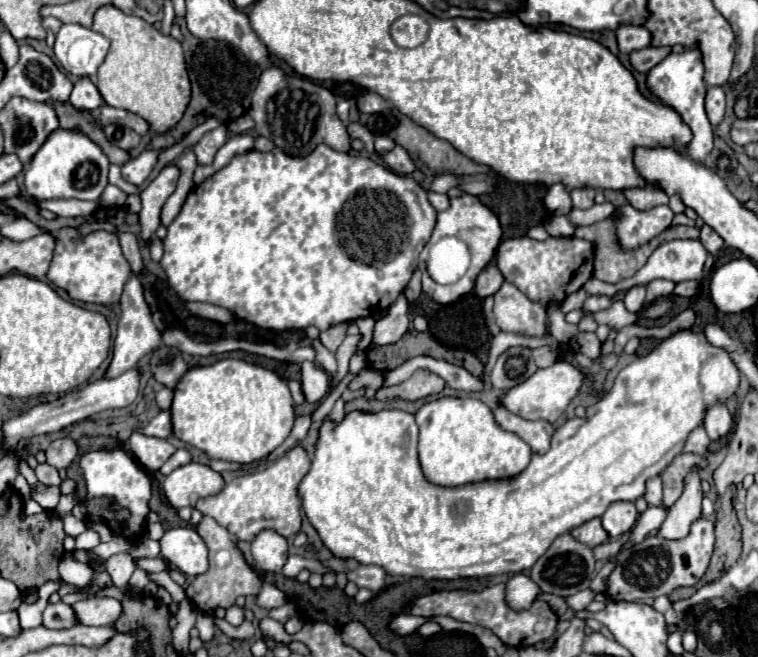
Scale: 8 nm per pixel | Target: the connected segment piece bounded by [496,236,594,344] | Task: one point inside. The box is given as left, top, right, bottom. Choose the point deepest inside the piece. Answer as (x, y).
(547, 272)

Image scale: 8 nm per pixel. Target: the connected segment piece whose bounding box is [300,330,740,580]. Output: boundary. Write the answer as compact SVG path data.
M680 330L680 332L672 334L670 338L662 340L650 354L638 358L636 362L632 362L624 370L620 370L620 374L614 380L612 390L596 402L596 406L594 406L596 412L586 416L584 420L582 418L566 420L560 428L556 428L556 432L552 434L548 452L532 454L532 460L530 460L528 468L522 470L518 476L500 478L500 480L484 480L484 482L464 484L464 486L456 486L456 488L434 486L424 478L420 462L418 462L418 450L416 450L416 446L418 446L418 424L416 424L412 414L400 412L400 410L382 410L378 414L350 412L350 414L346 414L346 418L340 424L332 424L330 418L326 418L322 428L320 428L320 438L316 442L316 452L314 452L314 458L312 458L310 472L304 476L304 480L300 484L302 506L304 506L304 512L306 512L308 520L318 530L324 546L334 556L354 558L360 564L376 564L392 576L410 576L410 578L418 576L418 578L424 578L424 580L454 580L454 578L484 578L484 576L498 576L498 574L518 574L522 570L532 568L534 562L554 542L556 536L568 534L570 530L574 530L576 526L580 526L580 524L584 524L592 518L600 518L612 502L620 502L620 500L622 502L636 502L638 498L642 498L644 490L646 490L646 480L662 474L662 470L682 452L688 434L694 428L704 424L706 412L712 406L722 404L728 398L732 398L736 394L738 386L740 386L740 370L724 348L712 346L706 340L704 332Z

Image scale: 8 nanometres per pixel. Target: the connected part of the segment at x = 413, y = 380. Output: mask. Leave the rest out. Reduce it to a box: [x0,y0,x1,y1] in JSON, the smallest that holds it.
[376,370,446,402]

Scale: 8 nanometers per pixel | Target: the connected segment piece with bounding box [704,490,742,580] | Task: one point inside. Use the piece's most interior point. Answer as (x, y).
(728, 546)

